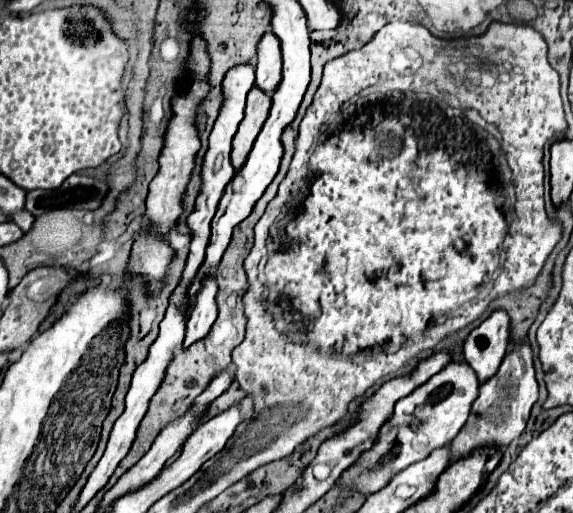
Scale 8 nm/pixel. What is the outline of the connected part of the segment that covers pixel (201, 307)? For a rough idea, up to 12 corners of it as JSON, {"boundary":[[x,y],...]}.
{"boundary":[[216,276],[204,280],[186,324],[184,348],[216,320]]}

